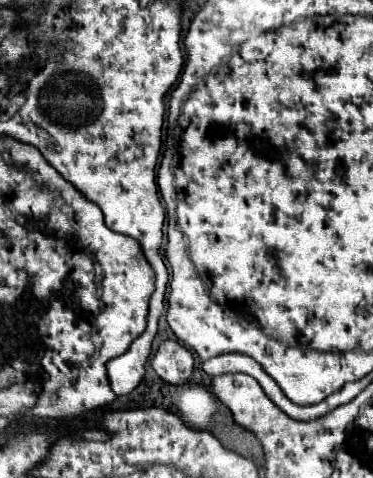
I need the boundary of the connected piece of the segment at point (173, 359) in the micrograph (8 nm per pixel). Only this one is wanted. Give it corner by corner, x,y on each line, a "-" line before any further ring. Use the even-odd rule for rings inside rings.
164,340
152,358
152,368
168,384
186,384
192,376
194,356
176,340

